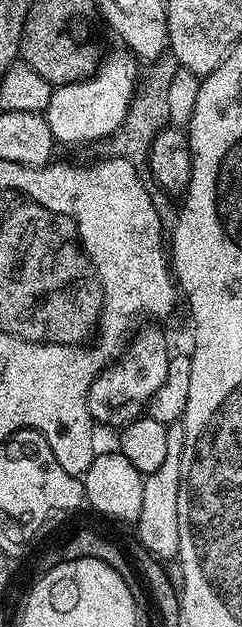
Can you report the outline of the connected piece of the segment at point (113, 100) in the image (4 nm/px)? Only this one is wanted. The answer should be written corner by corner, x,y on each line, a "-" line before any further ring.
121,51
114,52
111,56
109,53
99,63
94,74
86,80
77,80
74,84
60,84
55,87
44,115
59,145
89,146
94,141
103,140
113,134
124,122
139,83
140,68
138,70
135,57
129,51

